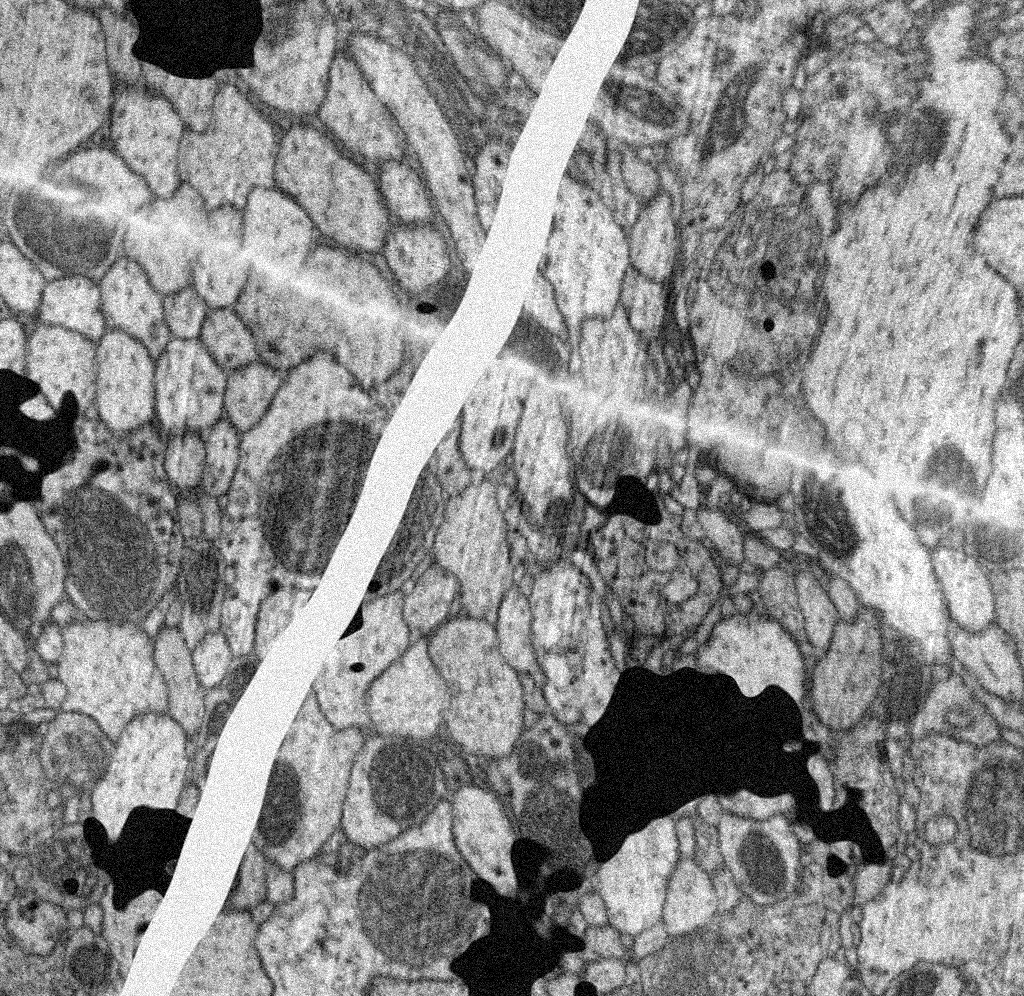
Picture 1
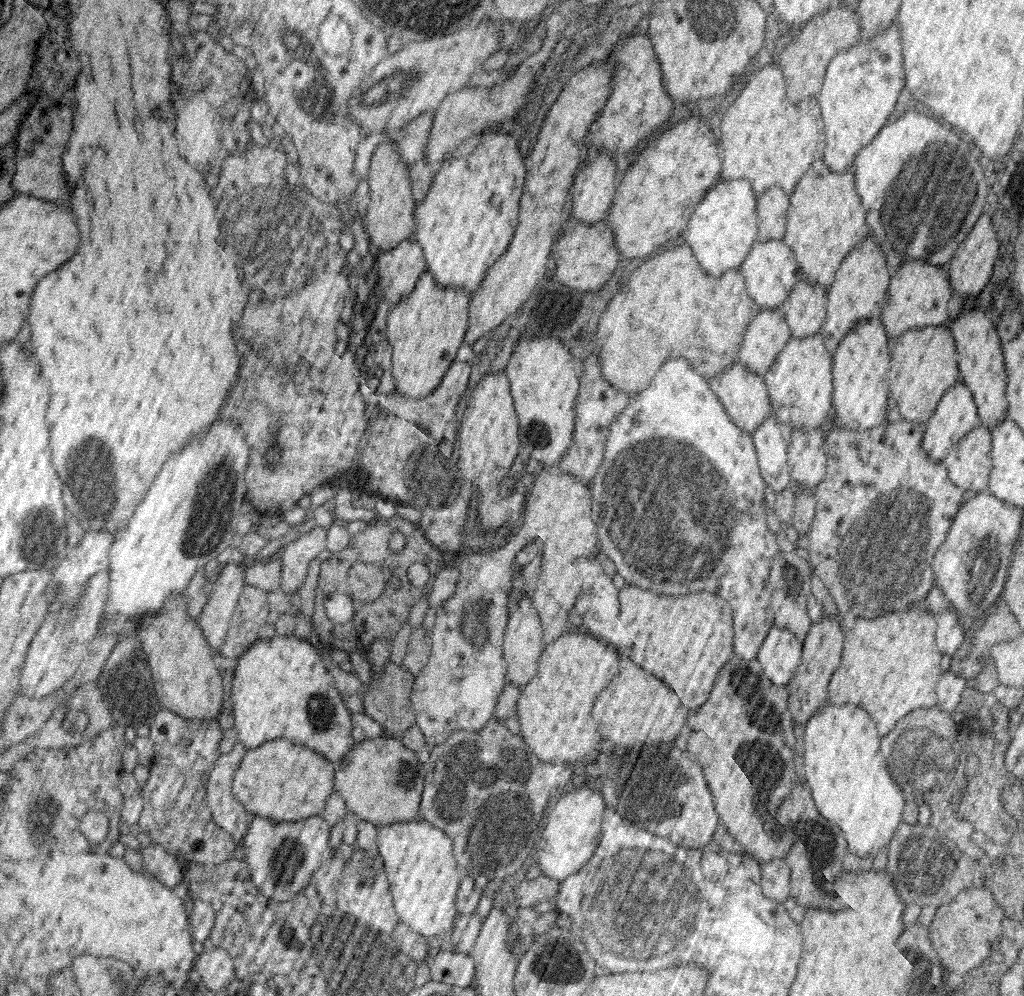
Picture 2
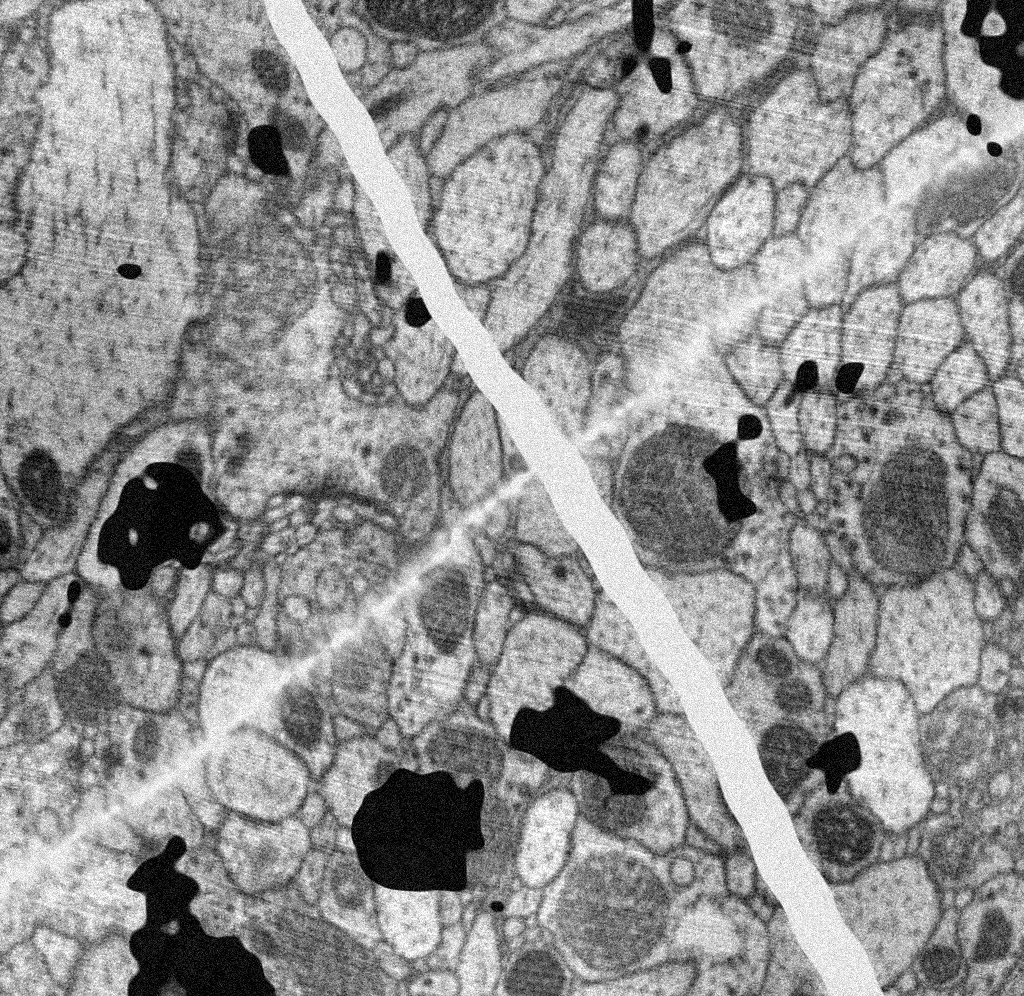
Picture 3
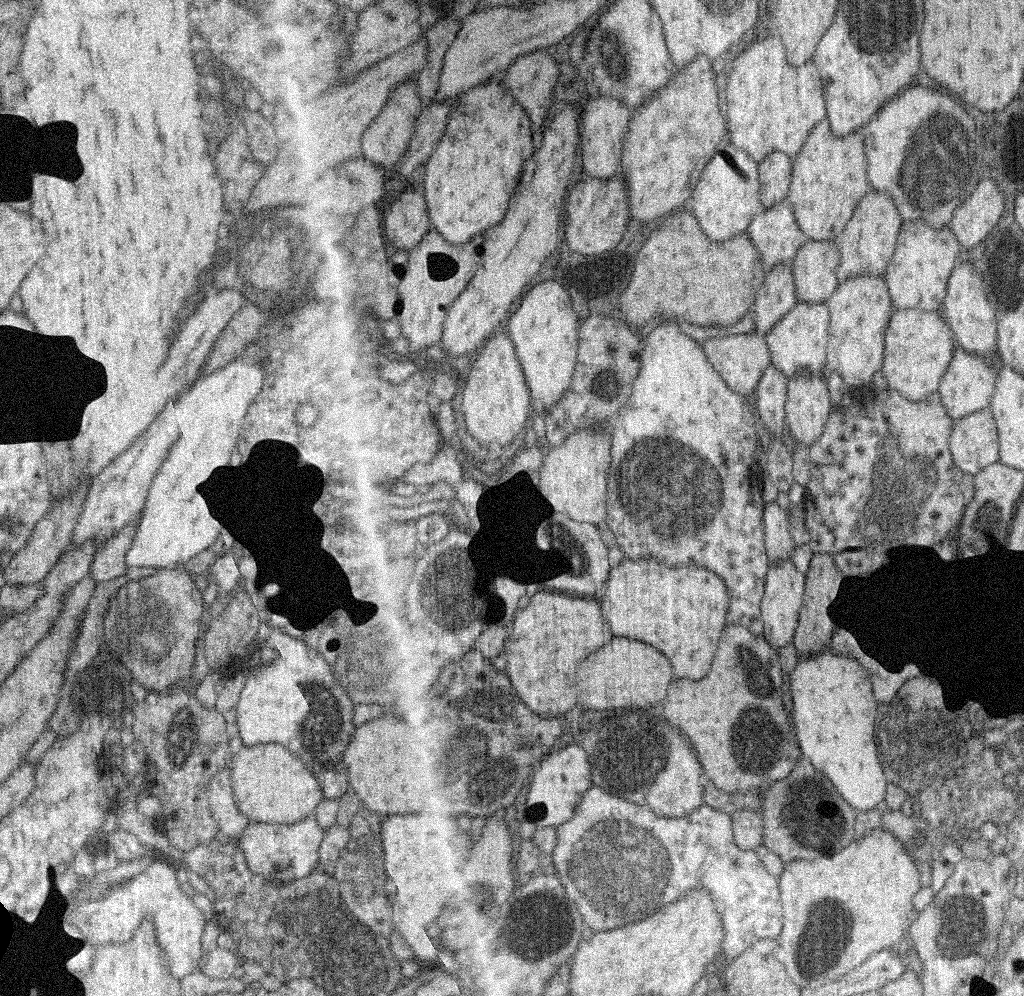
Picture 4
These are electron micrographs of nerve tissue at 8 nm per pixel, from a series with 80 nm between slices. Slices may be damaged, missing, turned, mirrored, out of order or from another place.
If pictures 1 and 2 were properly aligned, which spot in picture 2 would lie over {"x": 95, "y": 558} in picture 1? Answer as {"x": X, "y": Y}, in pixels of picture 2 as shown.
{"x": 900, "y": 562}

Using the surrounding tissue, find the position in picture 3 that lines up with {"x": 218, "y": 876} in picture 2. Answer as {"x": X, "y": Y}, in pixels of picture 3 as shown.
{"x": 190, "y": 869}

